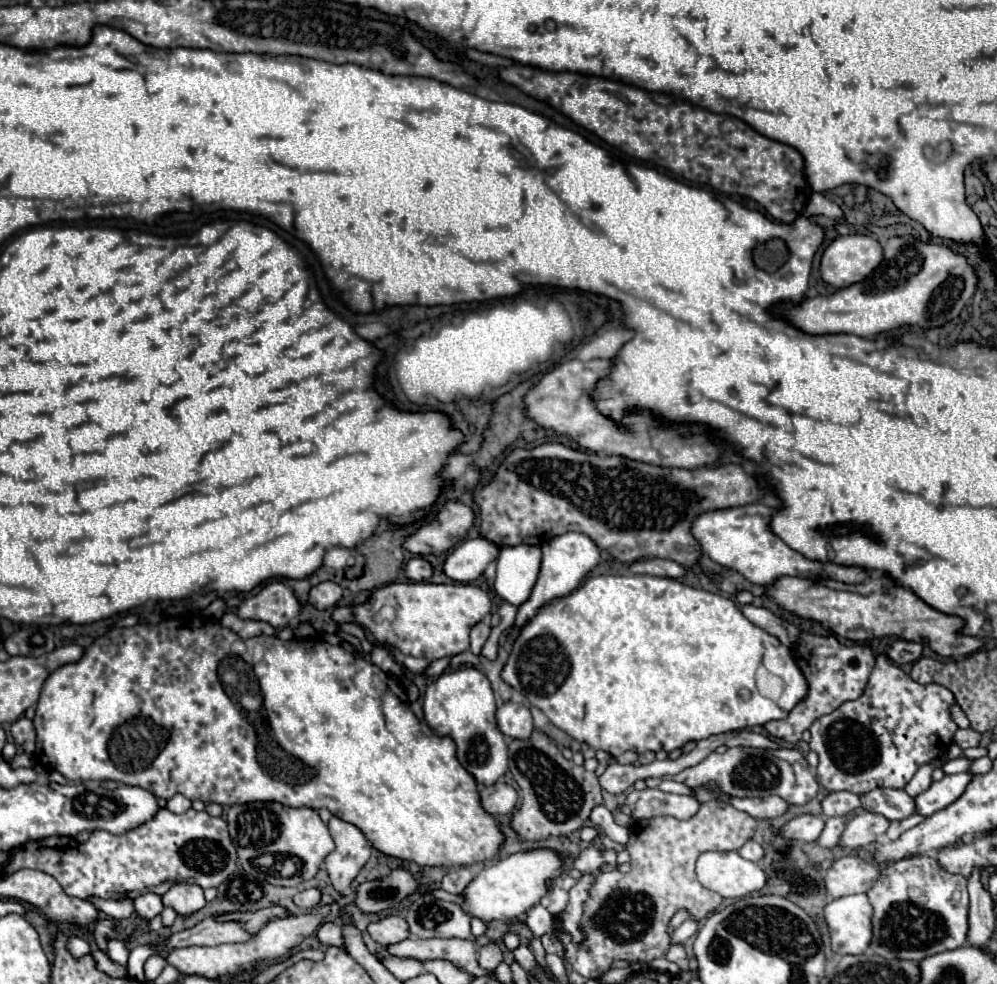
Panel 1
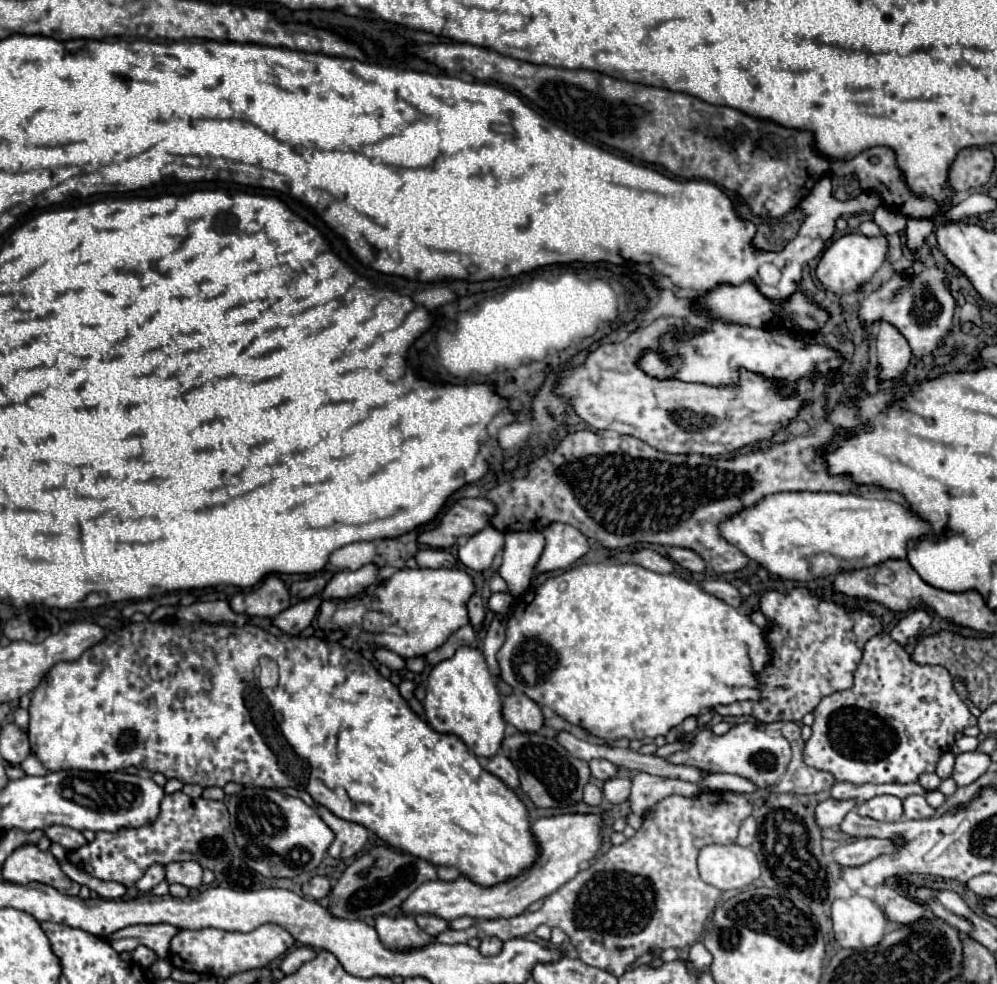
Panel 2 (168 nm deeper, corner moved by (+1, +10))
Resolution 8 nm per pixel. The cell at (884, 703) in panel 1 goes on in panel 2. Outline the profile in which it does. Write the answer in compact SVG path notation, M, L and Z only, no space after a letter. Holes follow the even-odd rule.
M875 635L863 647L863 659L855 671L855 685L847 691L823 697L815 707L815 723L809 741L803 747L803 759L809 767L829 771L837 781L863 783L915 783L923 773L935 773L937 761L955 741L955 733L977 725L977 717L961 701L953 687L949 669L941 665L913 663L911 655L889 635Z

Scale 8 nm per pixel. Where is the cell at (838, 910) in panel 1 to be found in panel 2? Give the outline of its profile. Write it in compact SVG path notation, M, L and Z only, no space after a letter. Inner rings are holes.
M853 895L849 899L837 899L831 911L835 941L845 949L873 947L885 935L885 913L867 897Z

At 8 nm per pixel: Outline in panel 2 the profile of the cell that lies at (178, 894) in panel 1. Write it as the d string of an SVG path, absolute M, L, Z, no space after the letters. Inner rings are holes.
M181 861L181 863L169 863L165 865L167 881L169 883L181 883L189 889L197 889L201 885L203 869L197 861Z

